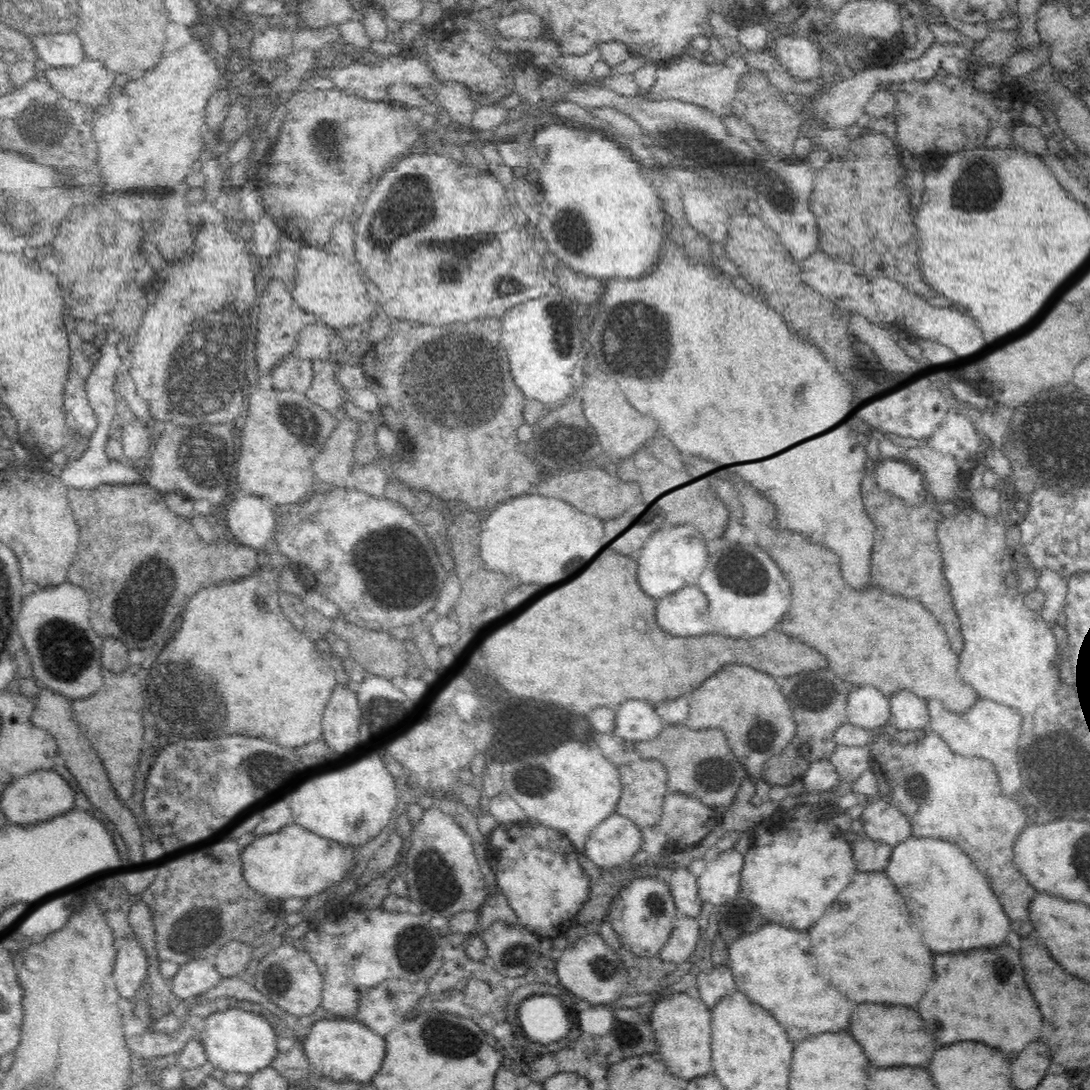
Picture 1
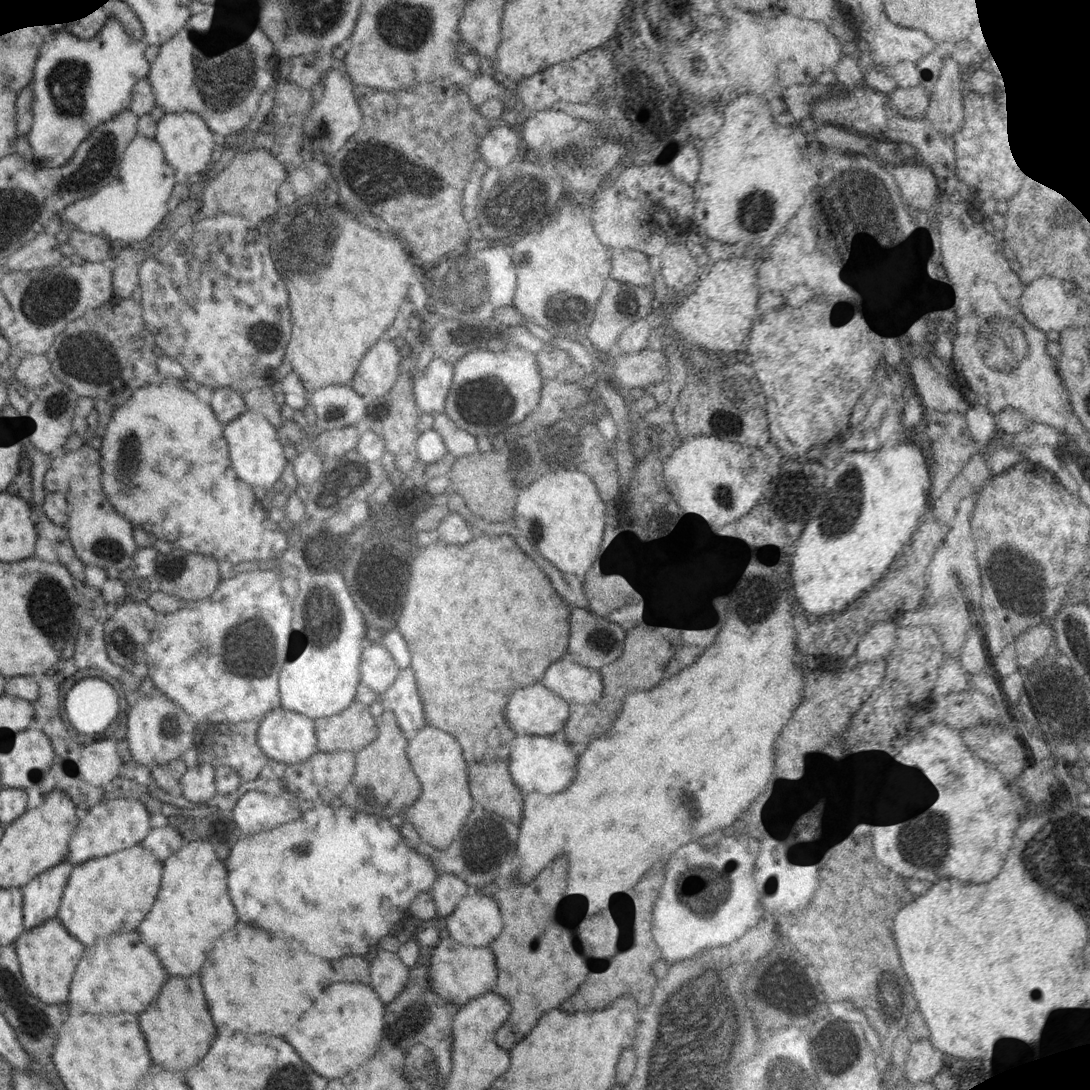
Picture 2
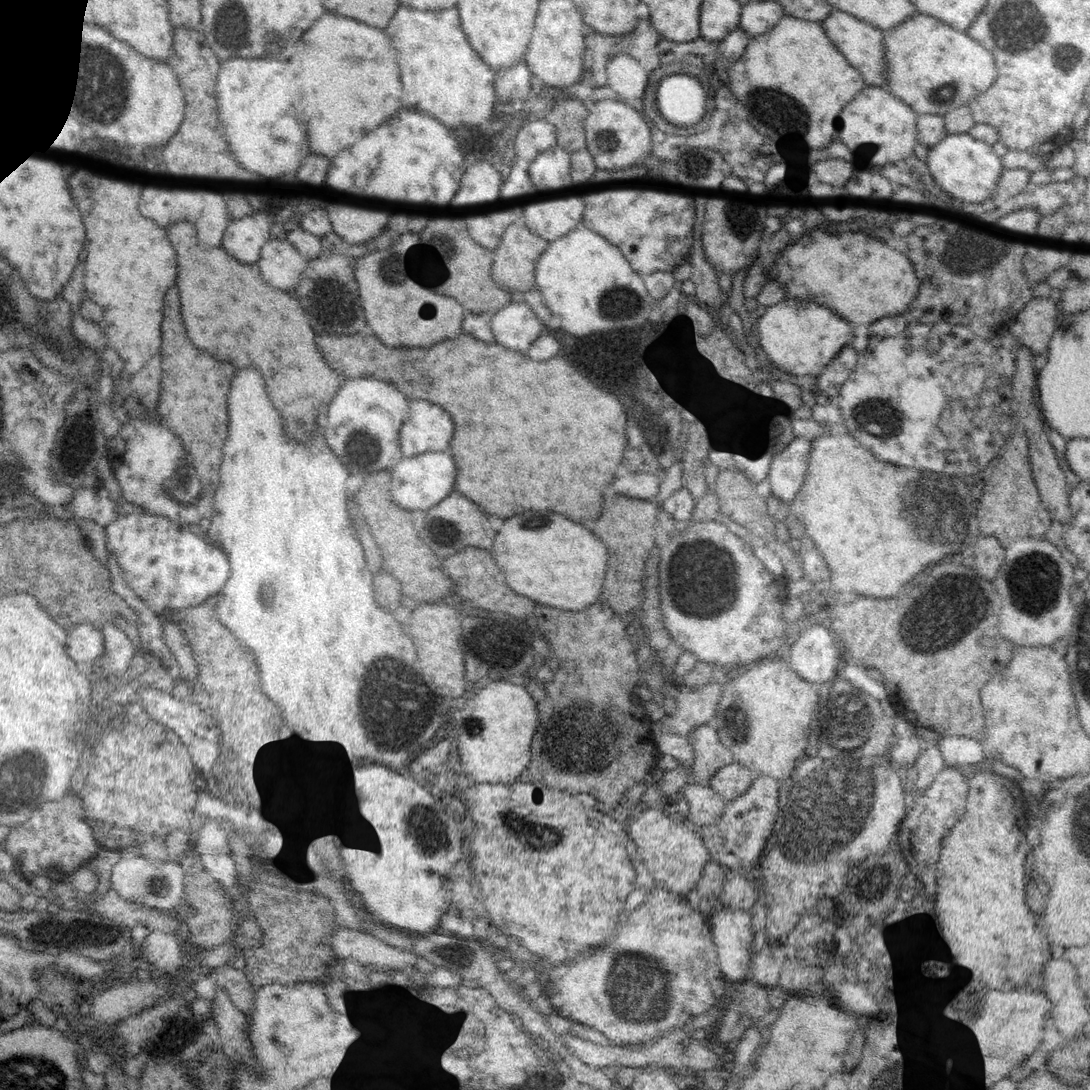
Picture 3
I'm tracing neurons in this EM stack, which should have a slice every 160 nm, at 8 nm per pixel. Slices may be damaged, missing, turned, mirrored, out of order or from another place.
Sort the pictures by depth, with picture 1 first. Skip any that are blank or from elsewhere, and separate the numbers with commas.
1, 3, 2

